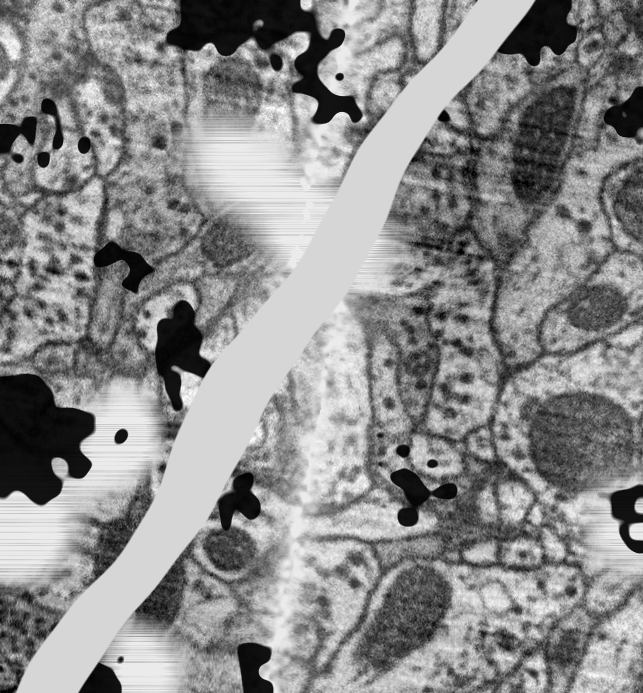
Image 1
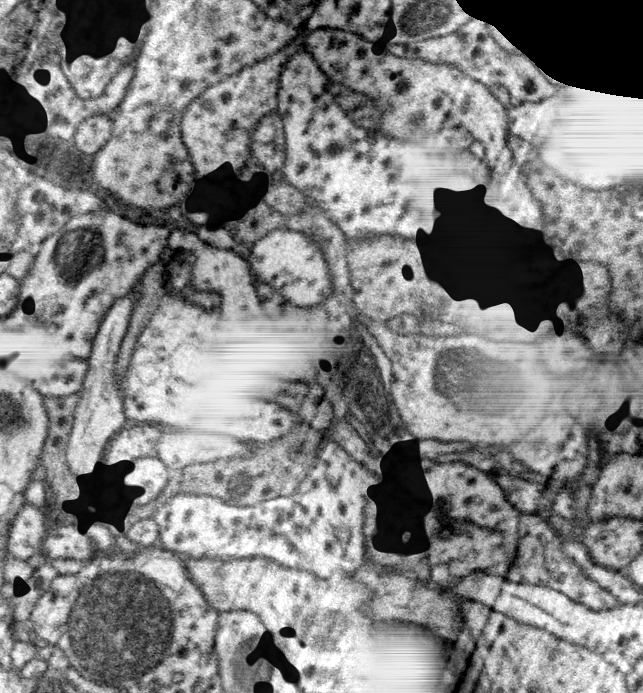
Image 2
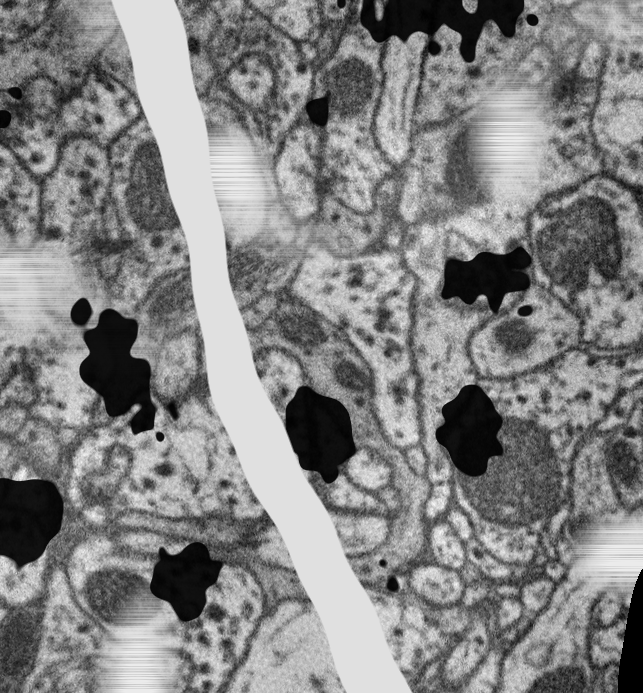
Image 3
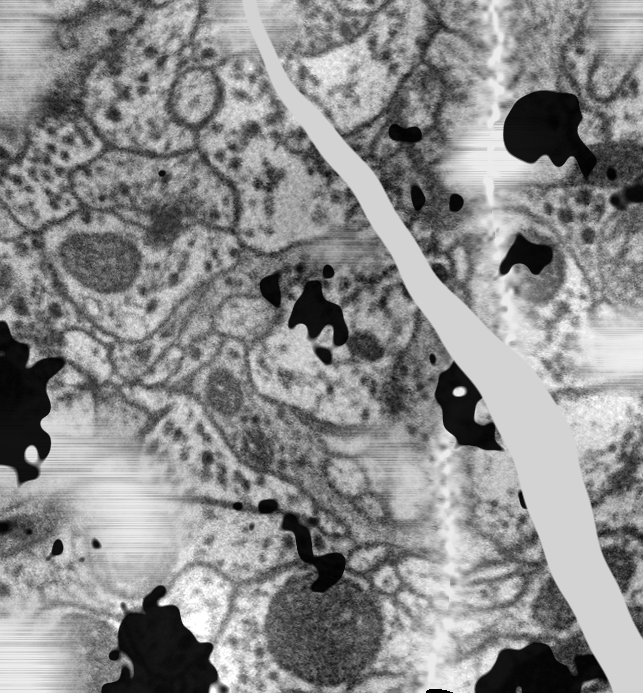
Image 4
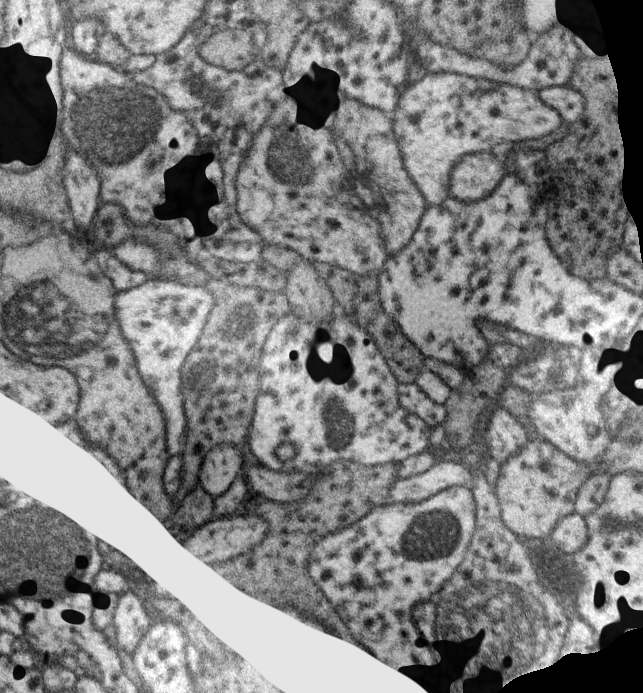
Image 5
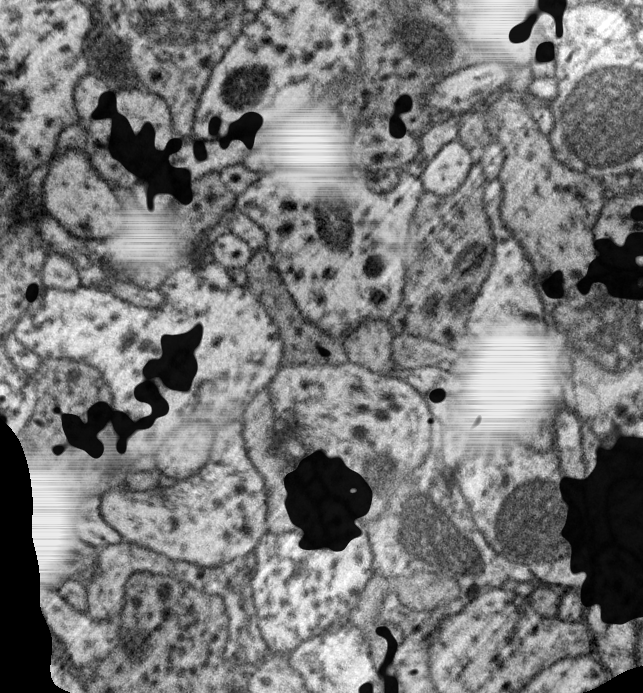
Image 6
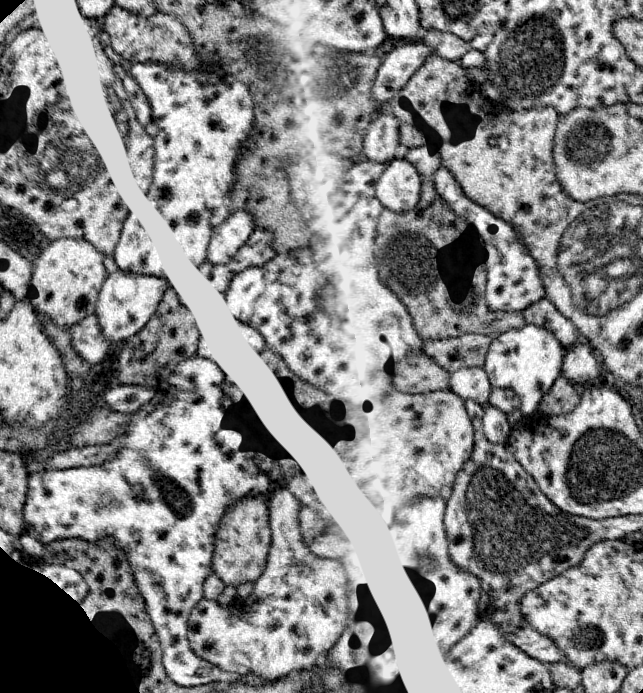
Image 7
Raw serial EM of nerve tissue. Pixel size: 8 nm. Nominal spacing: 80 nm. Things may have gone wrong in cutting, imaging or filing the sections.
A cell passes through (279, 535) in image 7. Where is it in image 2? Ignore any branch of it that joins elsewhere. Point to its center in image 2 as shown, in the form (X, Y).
(416, 96)

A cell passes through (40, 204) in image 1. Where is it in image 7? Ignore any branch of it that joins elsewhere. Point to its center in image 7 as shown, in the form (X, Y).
(186, 460)

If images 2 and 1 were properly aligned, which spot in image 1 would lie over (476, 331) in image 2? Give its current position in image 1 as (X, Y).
(181, 122)

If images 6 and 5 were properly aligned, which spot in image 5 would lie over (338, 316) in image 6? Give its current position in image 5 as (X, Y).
(333, 312)

